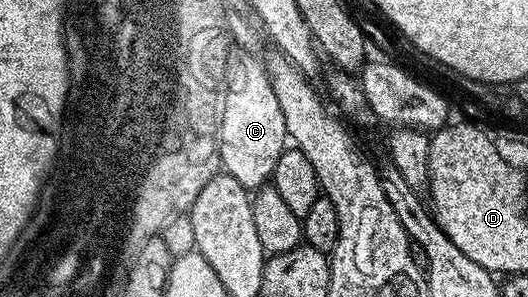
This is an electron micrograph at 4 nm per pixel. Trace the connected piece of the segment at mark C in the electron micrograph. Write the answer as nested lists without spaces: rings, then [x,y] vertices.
[[[233,51],[228,54],[223,96],[225,106],[221,120],[221,136],[217,138],[221,152],[221,169],[228,176],[239,179],[242,190],[256,191],[272,178],[275,163],[279,163],[279,155],[287,148],[282,108],[279,107],[278,96],[275,95],[271,79],[258,56],[242,51]]]

